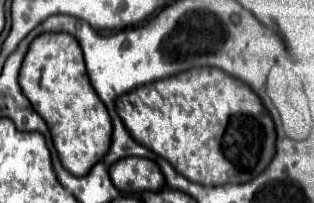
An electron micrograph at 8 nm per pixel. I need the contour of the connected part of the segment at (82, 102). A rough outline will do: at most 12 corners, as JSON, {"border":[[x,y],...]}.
{"border":[[36,37],[20,87],[82,177],[112,119],[76,37]]}

